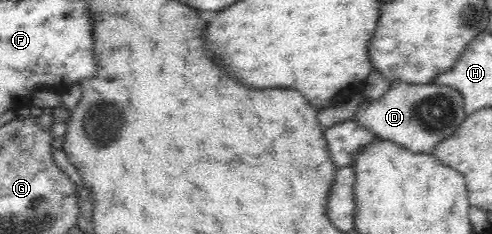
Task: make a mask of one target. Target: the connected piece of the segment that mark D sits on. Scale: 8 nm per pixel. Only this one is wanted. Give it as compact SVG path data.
M393 83L377 100L364 103L352 117L354 122L367 128L381 140L390 141L414 154L433 154L439 142L449 138L465 120L464 98L452 86L410 85Z

